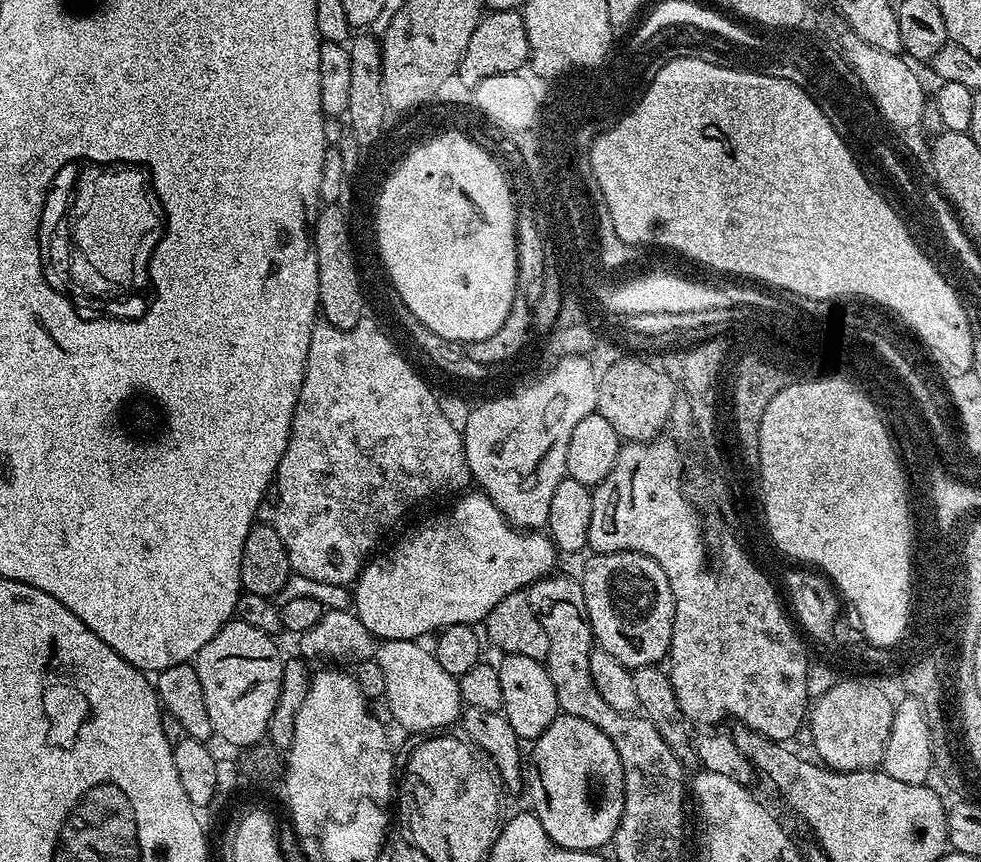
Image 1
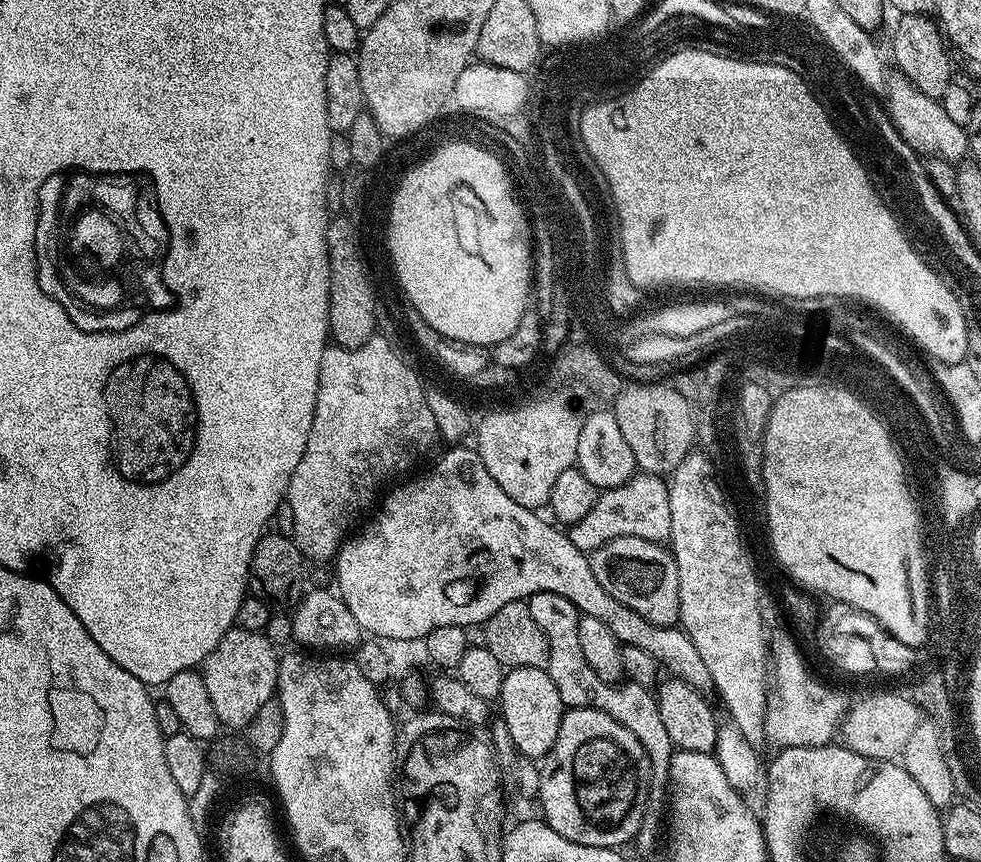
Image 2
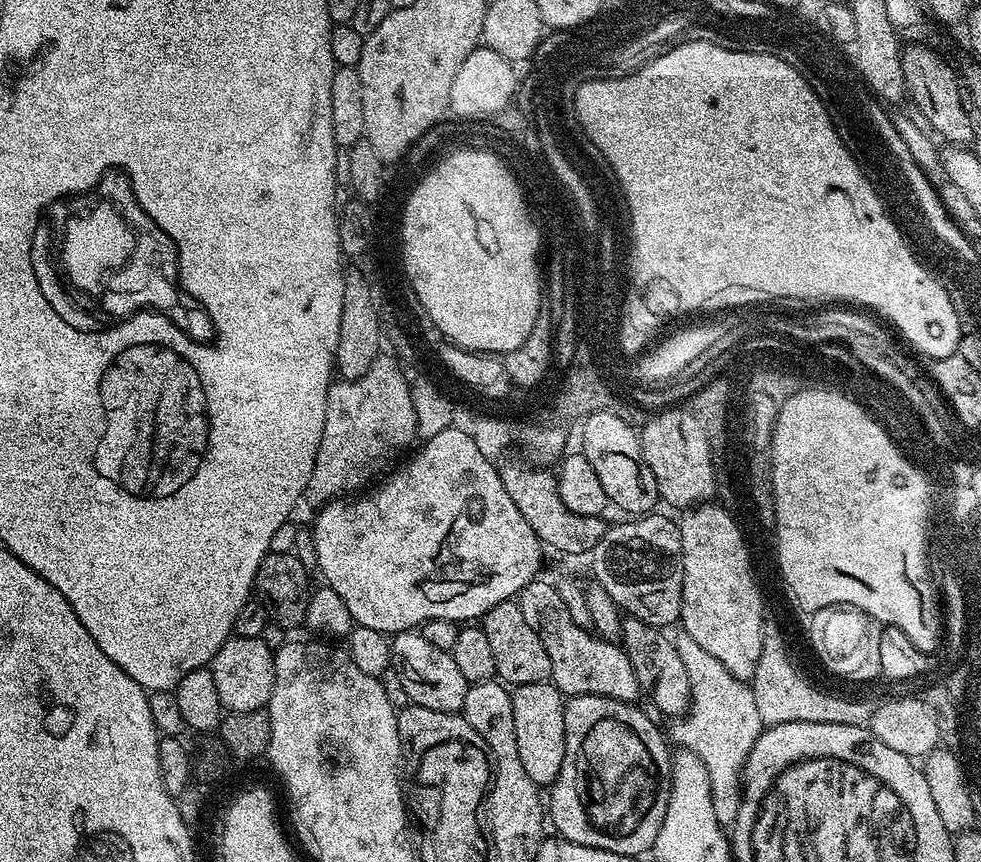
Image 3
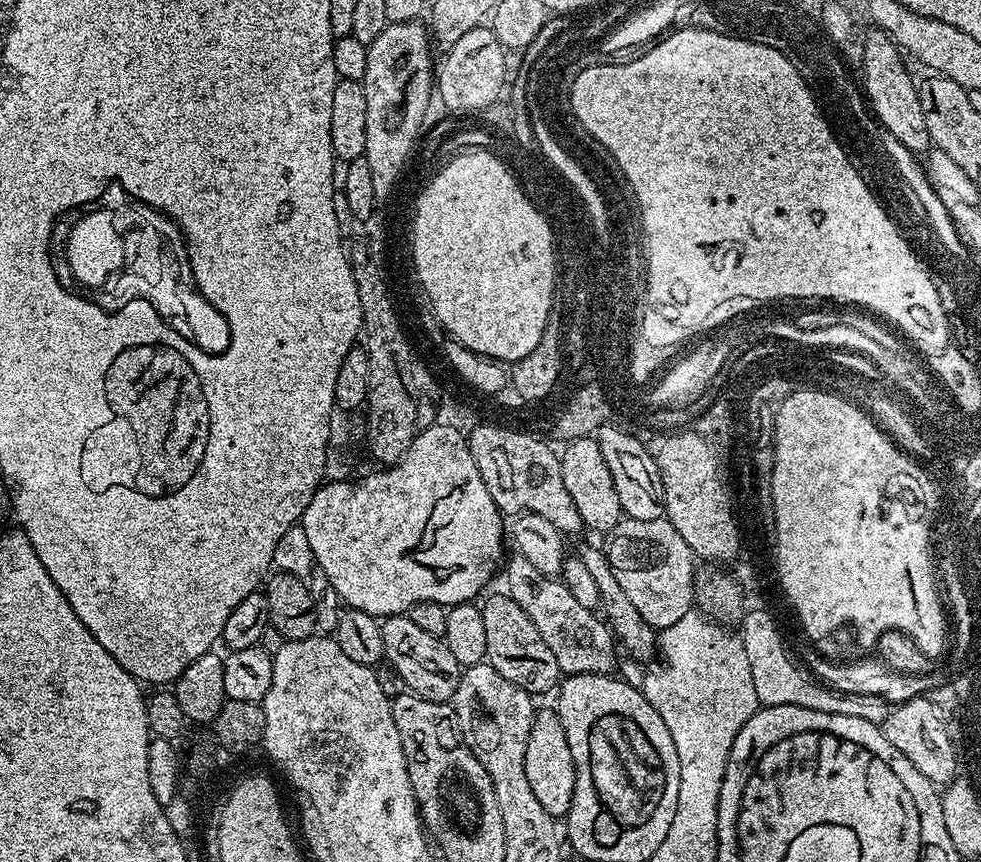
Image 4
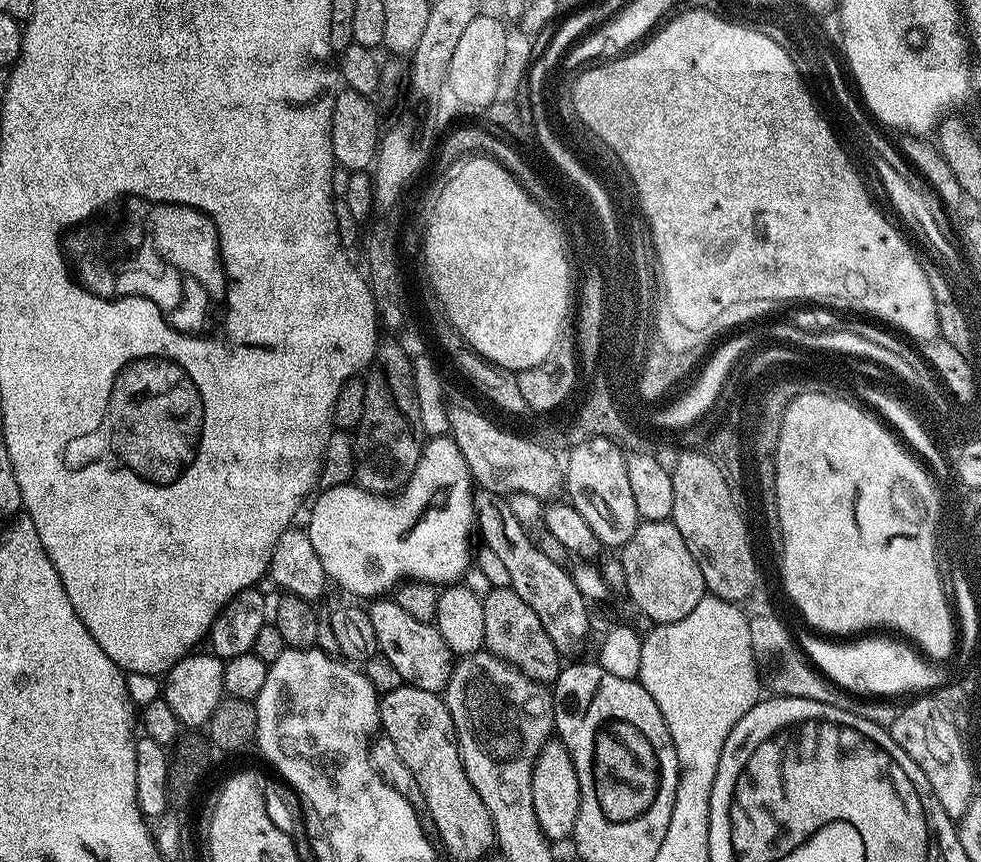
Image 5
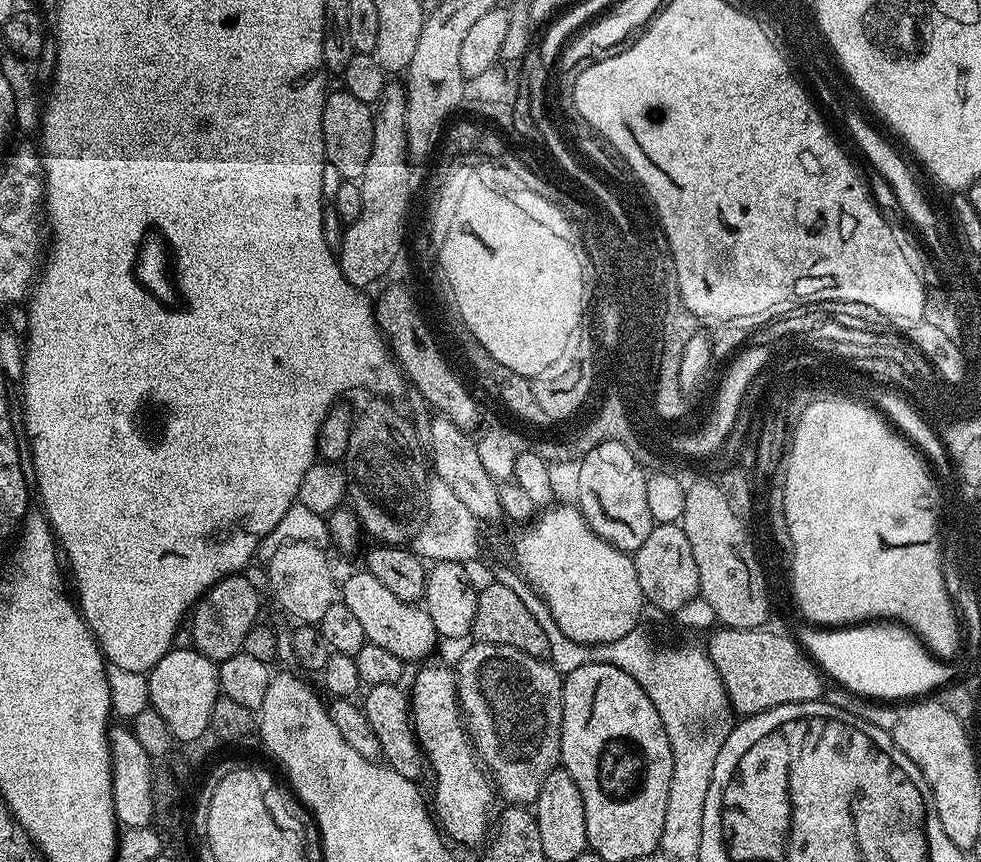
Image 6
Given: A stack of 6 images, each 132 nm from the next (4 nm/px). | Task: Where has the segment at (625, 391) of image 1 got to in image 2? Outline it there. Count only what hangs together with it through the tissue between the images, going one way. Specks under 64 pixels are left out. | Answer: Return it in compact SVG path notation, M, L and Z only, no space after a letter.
M662 388L632 389L621 397L616 417L641 473L664 478L680 465L691 440L691 424L684 401L676 393Z

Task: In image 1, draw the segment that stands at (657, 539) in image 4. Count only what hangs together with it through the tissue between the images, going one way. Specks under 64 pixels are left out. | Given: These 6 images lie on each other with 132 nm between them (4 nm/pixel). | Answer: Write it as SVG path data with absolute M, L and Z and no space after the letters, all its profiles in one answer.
M598 552L589 555L584 569L578 572L582 594L586 598L586 614L598 648L629 670L656 666L667 657L674 630L674 594L666 573L654 558L637 552Z

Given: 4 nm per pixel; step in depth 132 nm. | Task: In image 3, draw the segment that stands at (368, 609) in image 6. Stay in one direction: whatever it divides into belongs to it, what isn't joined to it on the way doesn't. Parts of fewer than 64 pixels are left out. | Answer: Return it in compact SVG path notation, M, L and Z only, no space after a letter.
M416 630L395 633L391 641L392 667L400 673L402 687L411 703L426 710L459 713L466 702L469 683L462 678L462 670L458 670L452 653L438 650L438 646L430 646L430 642L426 642L426 638L422 638Z

